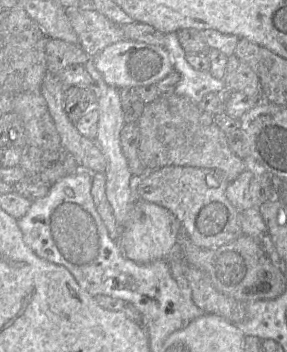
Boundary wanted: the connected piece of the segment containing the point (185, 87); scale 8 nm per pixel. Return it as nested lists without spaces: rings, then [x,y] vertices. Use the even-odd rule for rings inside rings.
[[[177,33],[165,34],[164,47],[171,58],[174,71],[180,76],[174,89],[176,95],[199,104],[208,93],[225,87],[223,79],[216,79],[209,71],[198,71],[190,66],[185,59],[186,54],[179,43]]]

